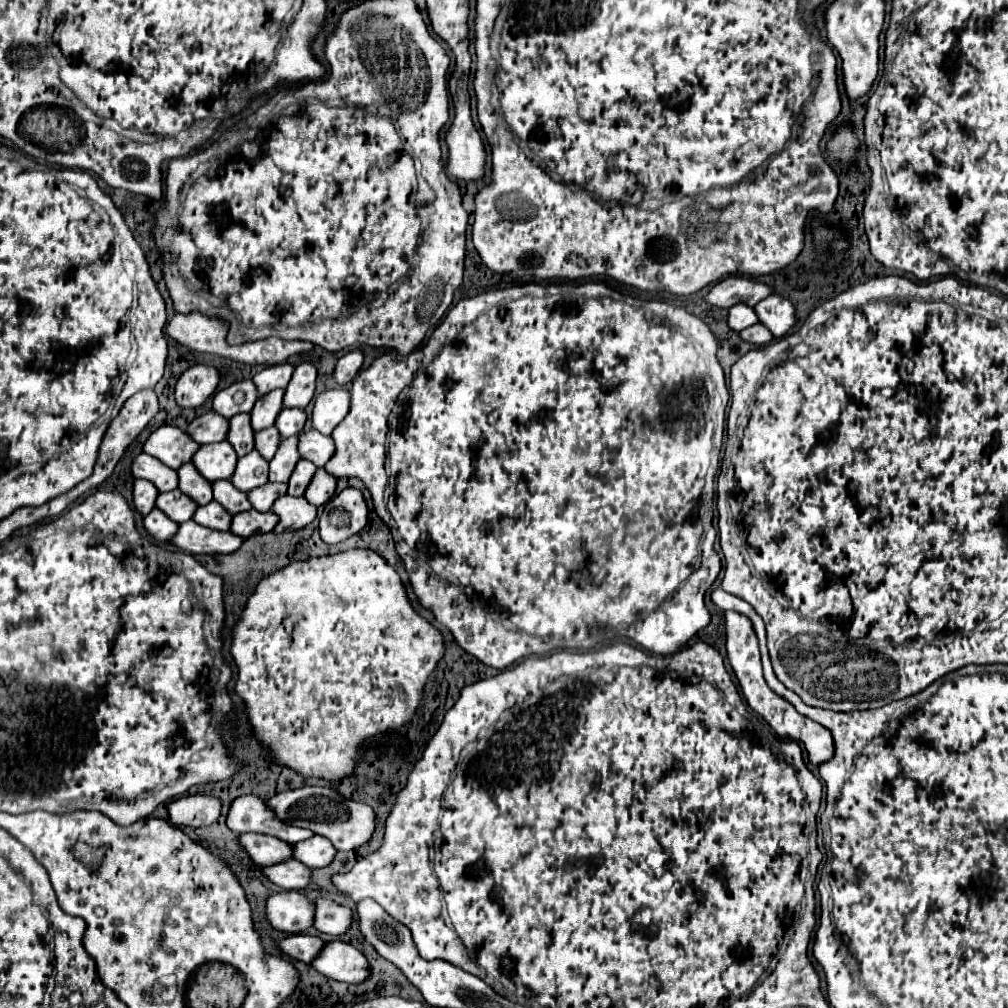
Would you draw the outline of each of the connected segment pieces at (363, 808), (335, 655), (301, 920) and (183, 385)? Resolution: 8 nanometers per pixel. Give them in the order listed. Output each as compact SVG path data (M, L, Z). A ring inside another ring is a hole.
M306 785L306 787L294 789L294 791L284 791L284 793L274 795L268 801L268 805L276 811L278 819L286 821L288 825L312 829L314 833L330 839L338 851L352 851L364 843L368 843L374 833L374 827L376 827L376 815L370 805L352 801L352 799L344 799L332 787L308 787Z
M352 549L346 553L338 553L338 555L326 555L320 559L290 563L288 567L264 577L258 583L254 595L248 599L248 603L242 611L242 617L240 617L238 625L234 627L232 655L238 665L236 693L246 701L248 719L254 725L254 733L258 739L262 739L266 743L274 761L280 765L288 765L290 769L296 769L304 777L322 777L326 781L340 781L342 777L346 777L354 771L356 753L360 751L360 745L364 739L376 735L378 731L398 729L412 717L412 713L420 705L422 689L424 689L430 673L434 671L436 663L444 655L444 641L442 641L440 631L436 631L424 617L420 617L412 609L412 605L408 603L408 597L406 597L406 589L400 583L400 577L394 569L378 553L374 553L370 549Z
M298 891L272 893L266 911L270 925L280 931L304 933L314 923L314 901Z
M194 365L186 369L176 383L176 403L180 407L200 407L218 387L220 373L210 365Z

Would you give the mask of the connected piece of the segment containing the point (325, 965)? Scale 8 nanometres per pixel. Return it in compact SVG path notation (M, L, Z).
M330 941L320 955L312 961L312 967L328 979L360 985L370 977L368 959L354 945L344 941Z

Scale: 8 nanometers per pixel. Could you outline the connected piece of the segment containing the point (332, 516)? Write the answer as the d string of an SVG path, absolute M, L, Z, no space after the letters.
M346 487L324 505L324 511L320 515L320 537L324 543L336 545L360 533L366 523L368 505L364 501L364 495L354 487Z

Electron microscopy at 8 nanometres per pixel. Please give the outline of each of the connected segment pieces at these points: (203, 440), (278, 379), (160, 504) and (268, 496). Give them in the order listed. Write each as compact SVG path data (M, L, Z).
M210 411L210 413L204 413L204 415L196 417L196 419L190 423L188 435L190 435L196 443L206 445L206 443L224 441L228 429L230 429L230 421L224 419L222 415L218 415L216 411Z
M280 363L280 365L272 365L272 367L262 369L260 373L254 375L254 383L258 387L258 393L266 395L272 389L286 387L292 373L294 373L294 365L290 365L290 363Z
M174 489L170 493L160 493L156 499L156 507L162 509L170 519L174 519L176 523L182 521L190 521L196 513L196 505L194 501L190 501L190 497L182 495L180 489Z
M266 483L262 487L256 487L254 491L248 493L250 503L254 505L256 511L270 511L274 501L282 495L286 495L286 485L288 483Z

